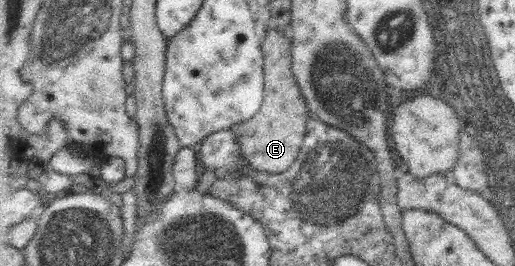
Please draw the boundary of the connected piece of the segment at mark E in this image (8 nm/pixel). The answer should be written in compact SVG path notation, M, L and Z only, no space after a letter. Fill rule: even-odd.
M269 31L262 43L267 61L267 101L255 121L235 125L233 130L243 146L244 158L259 171L283 173L297 161L307 137L311 109L293 73L293 43L283 32Z

